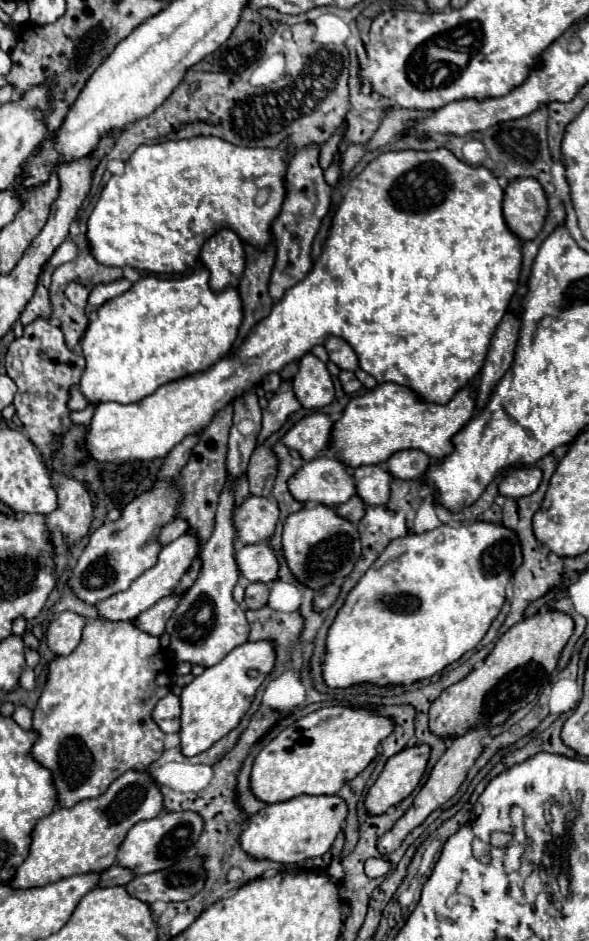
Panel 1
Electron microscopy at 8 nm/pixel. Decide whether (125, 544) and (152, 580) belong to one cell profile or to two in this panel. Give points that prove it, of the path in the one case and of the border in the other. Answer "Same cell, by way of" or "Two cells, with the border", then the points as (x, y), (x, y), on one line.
Two cells, with the border (95, 606), (102, 602), (102, 600), (107, 600), (112, 594), (126, 591), (138, 576), (148, 571), (148, 568), (155, 566), (157, 557), (163, 547)

